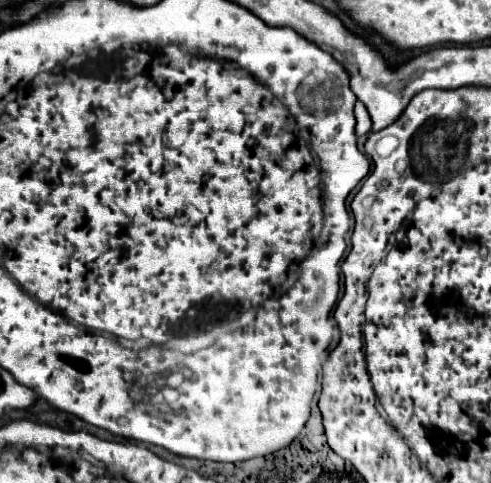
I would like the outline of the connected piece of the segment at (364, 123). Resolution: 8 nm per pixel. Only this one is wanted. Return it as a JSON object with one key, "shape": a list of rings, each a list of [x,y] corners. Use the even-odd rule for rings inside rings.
{"shape":[[[356,102],[354,116],[356,116],[356,134],[362,136],[362,134],[370,132],[370,124],[372,122],[370,122],[370,116],[368,116],[368,112],[366,112],[366,108],[364,108],[362,102]]]}

